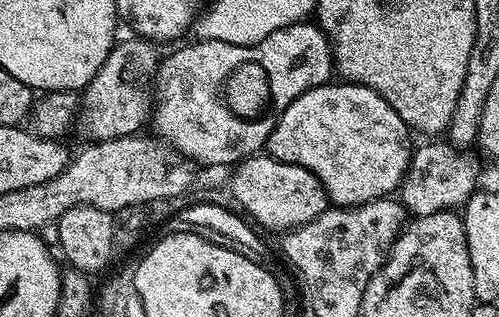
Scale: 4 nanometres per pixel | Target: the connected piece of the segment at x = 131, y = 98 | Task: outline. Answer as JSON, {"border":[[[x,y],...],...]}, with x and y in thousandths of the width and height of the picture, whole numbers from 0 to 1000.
{"border":[[[263,117],[257,129],[234,132],[220,158],[216,186],[200,211],[200,224],[186,240],[178,265],[164,287],[160,306],[160,382],[172,391],[172,420],[184,445],[216,445],[224,435],[267,429],[283,401],[291,369],[295,379],[305,293],[305,240],[321,199],[321,167],[315,167],[311,132]]]}

